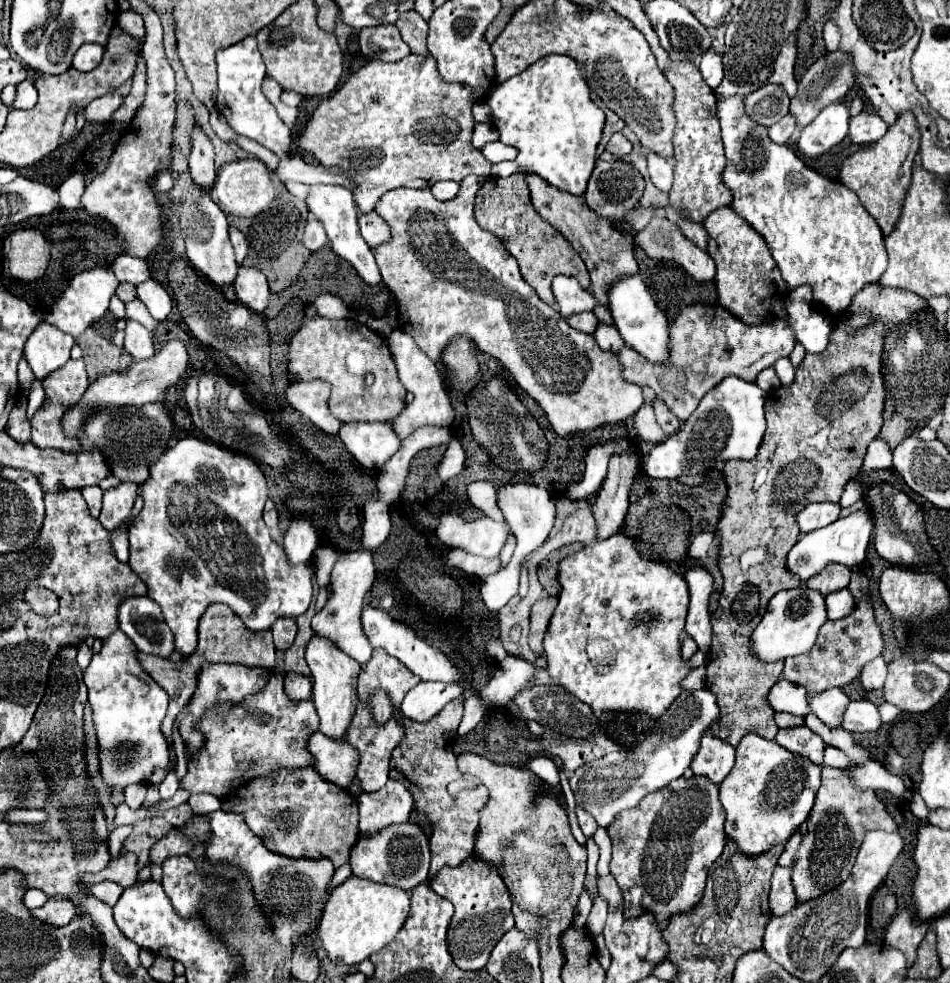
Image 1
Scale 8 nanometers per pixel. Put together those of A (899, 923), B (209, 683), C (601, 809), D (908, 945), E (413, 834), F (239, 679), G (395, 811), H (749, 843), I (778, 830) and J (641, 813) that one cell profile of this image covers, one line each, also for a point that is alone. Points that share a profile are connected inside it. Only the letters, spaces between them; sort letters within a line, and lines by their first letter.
A D
B F
C
E
G
H I
J

